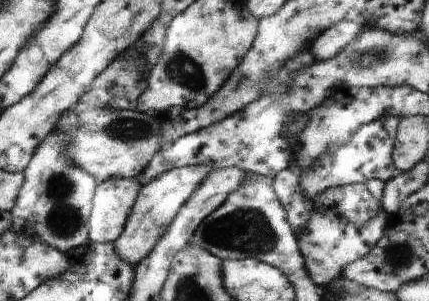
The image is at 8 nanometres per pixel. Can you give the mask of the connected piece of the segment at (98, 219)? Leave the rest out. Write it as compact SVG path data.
M140 178L108 179L97 184L87 221L93 241L113 243L124 233L141 186Z

